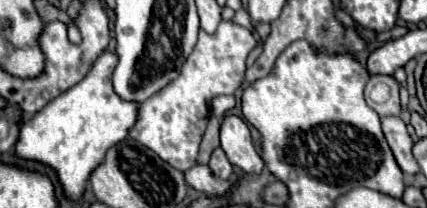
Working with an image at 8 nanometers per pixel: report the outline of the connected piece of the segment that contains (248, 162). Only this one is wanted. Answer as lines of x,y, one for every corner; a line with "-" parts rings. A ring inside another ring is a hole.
226,114
222,120
220,142
228,156
228,160
240,168
244,174
260,174
264,168
264,160
260,158
258,150
252,144
248,126
242,118
234,114

